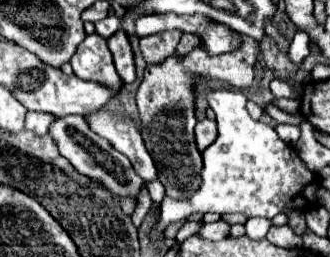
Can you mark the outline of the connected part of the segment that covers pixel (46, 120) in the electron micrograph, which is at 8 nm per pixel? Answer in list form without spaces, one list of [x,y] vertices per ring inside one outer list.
[[[33,111],[33,113],[27,113],[27,119],[25,119],[25,129],[27,131],[33,131],[35,135],[45,135],[47,133],[47,127],[49,127],[49,123],[53,121],[55,117],[53,115],[47,115],[47,113],[37,113],[37,111]]]

